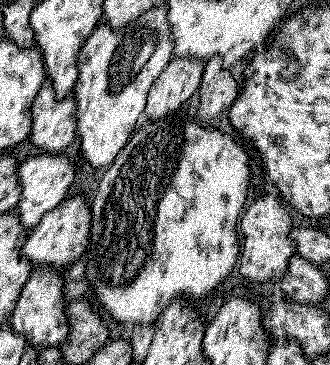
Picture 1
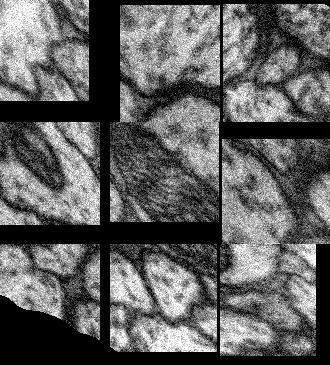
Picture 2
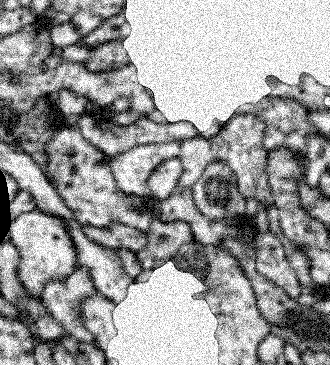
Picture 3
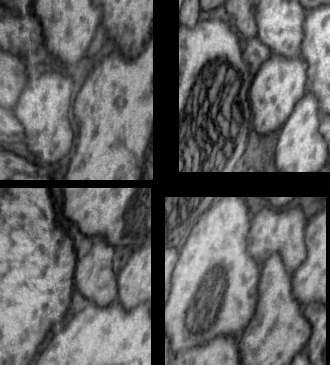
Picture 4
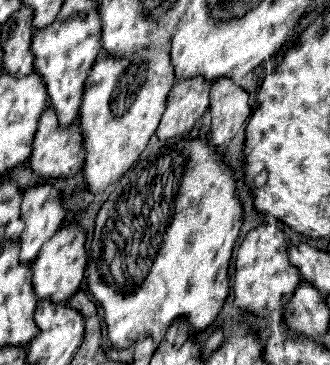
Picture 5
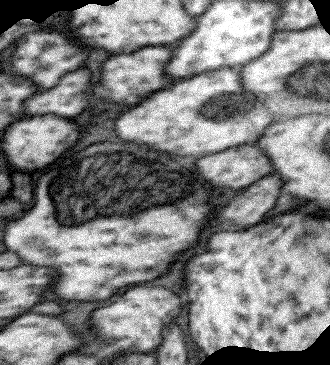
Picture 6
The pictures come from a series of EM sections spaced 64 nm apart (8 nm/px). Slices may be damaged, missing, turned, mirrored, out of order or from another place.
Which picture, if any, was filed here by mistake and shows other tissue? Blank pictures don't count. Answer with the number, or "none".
3

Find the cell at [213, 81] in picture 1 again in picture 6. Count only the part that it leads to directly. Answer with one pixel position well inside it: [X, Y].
[249, 207]

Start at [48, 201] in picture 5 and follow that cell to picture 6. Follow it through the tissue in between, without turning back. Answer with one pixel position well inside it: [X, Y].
[67, 98]

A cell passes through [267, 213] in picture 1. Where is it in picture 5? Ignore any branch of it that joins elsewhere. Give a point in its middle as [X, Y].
[265, 281]

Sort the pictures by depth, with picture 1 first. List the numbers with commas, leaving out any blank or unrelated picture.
1, 2, 4, 5, 6

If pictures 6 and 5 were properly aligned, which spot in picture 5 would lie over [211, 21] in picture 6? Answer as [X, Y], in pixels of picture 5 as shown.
[48, 64]

